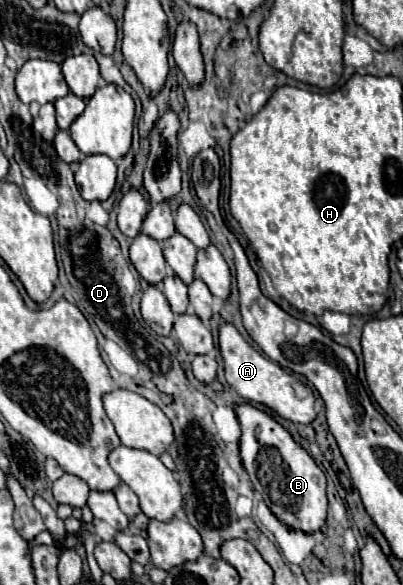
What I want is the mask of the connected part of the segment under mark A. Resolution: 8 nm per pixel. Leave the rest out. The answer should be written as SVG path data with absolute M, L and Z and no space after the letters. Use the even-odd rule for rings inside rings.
M231 323L219 325L219 349L223 355L223 365L225 365L225 379L233 391L237 391L245 401L265 405L279 417L291 423L307 425L315 419L315 395L311 387L303 385L297 377L291 373L283 371L275 361L267 359L261 355L257 349L253 349L241 333L235 329Z

